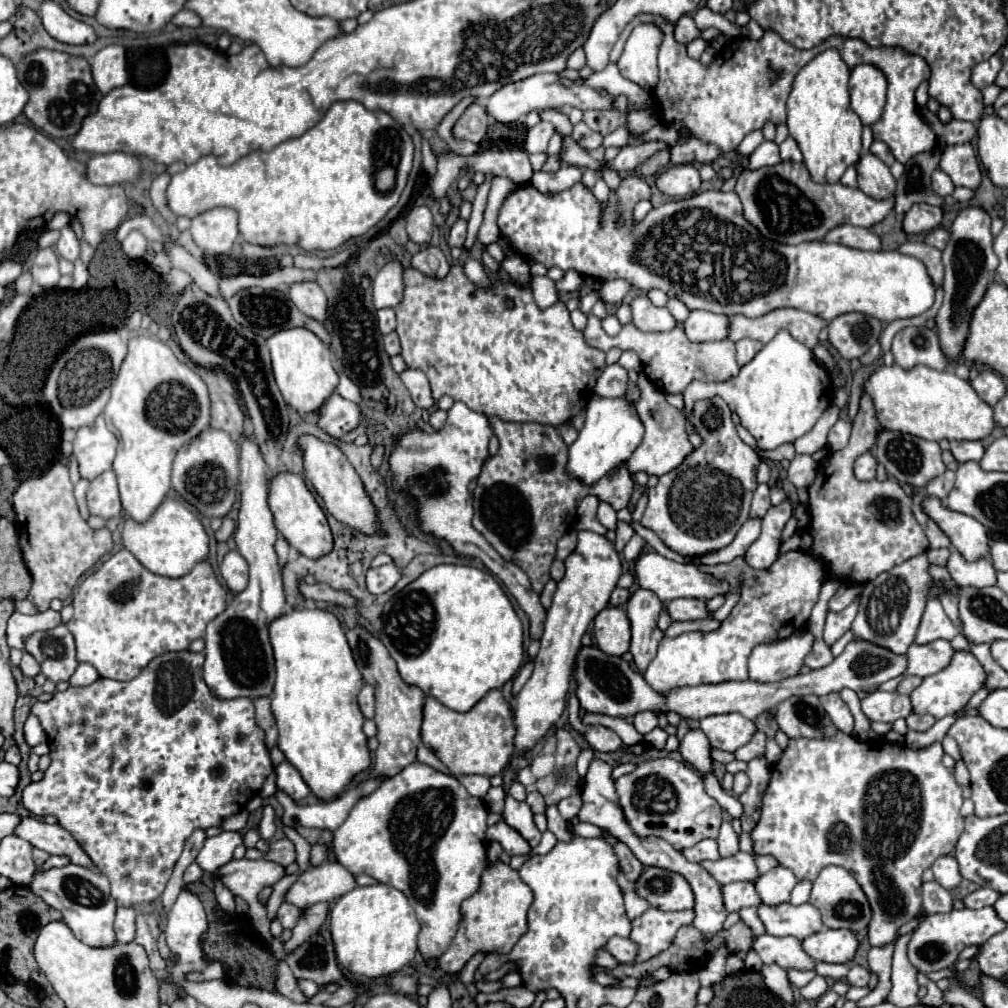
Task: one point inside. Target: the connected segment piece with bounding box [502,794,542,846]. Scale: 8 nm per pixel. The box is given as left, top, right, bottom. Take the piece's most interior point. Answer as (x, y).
(518, 814)

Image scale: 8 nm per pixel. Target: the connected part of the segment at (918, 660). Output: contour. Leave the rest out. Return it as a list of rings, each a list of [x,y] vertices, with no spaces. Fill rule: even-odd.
[[[934,640],[930,644],[918,646],[912,644],[908,650],[908,670],[906,674],[916,674],[916,676],[930,676],[930,674],[938,674],[940,670],[944,670],[952,656],[954,656],[954,648],[948,640]]]

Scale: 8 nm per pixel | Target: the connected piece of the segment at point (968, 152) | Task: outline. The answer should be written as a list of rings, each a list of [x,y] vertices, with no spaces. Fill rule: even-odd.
[[[970,144],[966,146],[948,146],[942,154],[940,168],[950,174],[954,186],[966,186],[976,190],[982,180],[980,164],[976,152]]]

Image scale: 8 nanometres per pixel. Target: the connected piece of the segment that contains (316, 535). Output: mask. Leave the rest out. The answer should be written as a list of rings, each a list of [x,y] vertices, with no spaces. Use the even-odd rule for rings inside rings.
[[[278,472],[268,482],[268,506],[274,514],[274,524],[278,532],[288,540],[290,546],[294,546],[300,554],[306,558],[320,558],[322,554],[328,554],[332,550],[332,532],[326,522],[326,516],[318,502],[314,500],[312,492],[308,490],[304,478],[300,474],[292,472]]]

